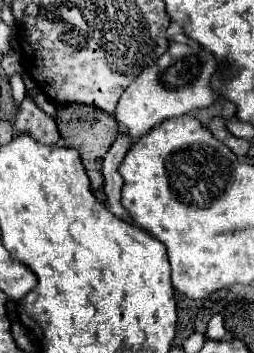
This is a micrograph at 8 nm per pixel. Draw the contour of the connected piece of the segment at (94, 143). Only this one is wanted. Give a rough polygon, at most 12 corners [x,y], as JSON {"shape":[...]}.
{"shape":[[82,103],[56,105],[62,143],[82,155],[92,191],[118,137],[114,115]]}

